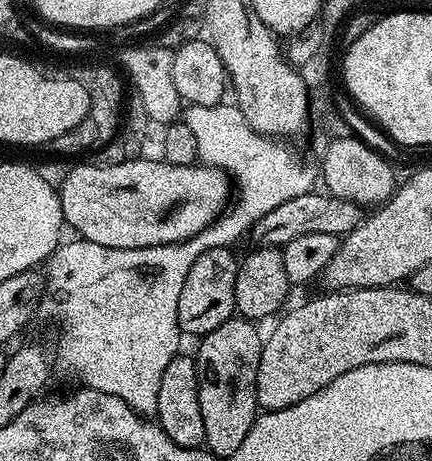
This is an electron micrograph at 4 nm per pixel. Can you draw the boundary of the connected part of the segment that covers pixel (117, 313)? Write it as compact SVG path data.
M224 101L217 105L190 105L182 112L182 122L187 123L189 129L195 138L195 153L200 164L215 167L218 171L224 171L230 178L234 195L233 202L229 209L224 210L222 215L216 217L212 223L205 229L201 229L201 233L197 233L193 238L186 239L180 243L170 243L169 245L157 245L156 247L146 247L145 249L113 249L105 245L97 245L90 243L88 239L78 237L72 238L72 243L68 241L60 242L59 247L52 253L50 259L45 264L45 295L55 306L55 315L63 324L59 327L59 355L57 351L57 367L63 371L68 371L71 375L76 375L80 379L84 388L100 391L101 393L109 393L121 397L121 401L125 401L137 412L144 417L155 415L157 409L157 392L161 389L161 376L165 374L165 369L169 366L169 361L173 361L173 357L180 354L179 339L181 340L181 332L177 325L177 301L181 301L181 285L185 285L185 276L189 273L189 269L193 269L193 261L197 261L197 257L201 257L201 253L205 253L209 249L217 249L218 247L234 248L235 242L242 235L246 236L251 228L255 226L255 222L261 217L265 217L265 213L269 213L273 209L277 209L277 205L281 205L285 201L293 201L293 197L301 197L305 193L309 193L316 186L317 175L310 171L303 164L303 159L295 151L290 151L286 147L286 142L280 141L278 138L262 135L257 133L249 125L249 121L245 121L245 117L240 113L238 107L230 102Z

